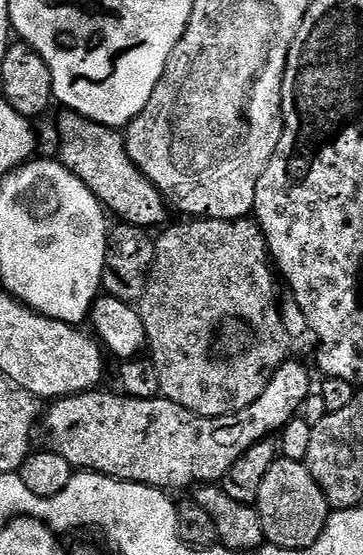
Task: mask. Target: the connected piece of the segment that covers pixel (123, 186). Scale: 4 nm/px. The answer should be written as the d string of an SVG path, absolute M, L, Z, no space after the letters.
M63 110L61 114L58 119L57 155L60 162L76 177L80 177L80 181L88 185L88 189L97 197L103 208L113 218L115 215L125 226L161 228L167 222L165 219L168 204L152 185L152 181L148 181L128 157L123 132L83 115L77 115L75 111Z

